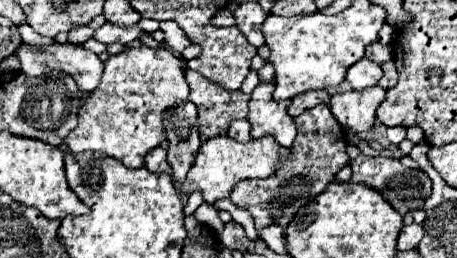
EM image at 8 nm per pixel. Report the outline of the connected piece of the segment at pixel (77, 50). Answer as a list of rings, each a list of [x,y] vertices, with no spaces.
[[[70,42],[54,46],[20,44],[16,54],[22,62],[22,72],[28,72],[28,76],[42,76],[48,72],[48,68],[62,70],[70,74],[86,94],[90,94],[100,84],[104,70],[98,54]]]

